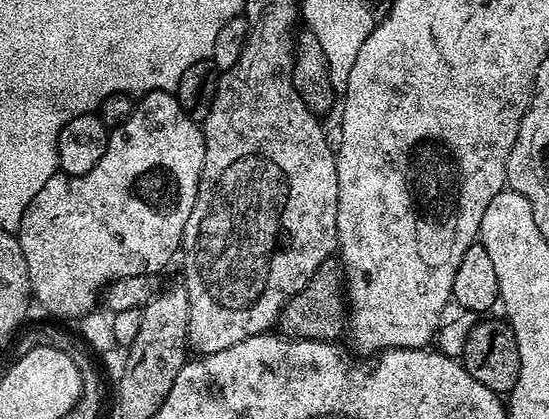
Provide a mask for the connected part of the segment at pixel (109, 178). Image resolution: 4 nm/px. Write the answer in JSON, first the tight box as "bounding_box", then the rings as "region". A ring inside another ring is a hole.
{"bounding_box":[17,91,205,321],"region":[[[148,91],[135,104],[135,112],[121,126],[114,128],[107,136],[107,148],[105,157],[89,169],[89,173],[84,175],[64,175],[56,173],[41,185],[41,193],[33,197],[29,209],[19,222],[17,236],[21,245],[21,253],[25,253],[25,265],[29,269],[29,281],[31,282],[31,293],[36,304],[40,303],[51,315],[56,315],[59,319],[71,319],[78,321],[83,315],[96,310],[101,296],[106,287],[113,281],[124,279],[130,275],[153,275],[158,276],[159,270],[170,261],[176,258],[183,242],[183,230],[185,221],[189,221],[189,213],[193,213],[193,201],[197,201],[197,189],[199,188],[199,178],[201,169],[205,165],[205,141],[203,140],[203,128],[198,123],[194,123],[181,109],[179,100],[170,91]]]}

